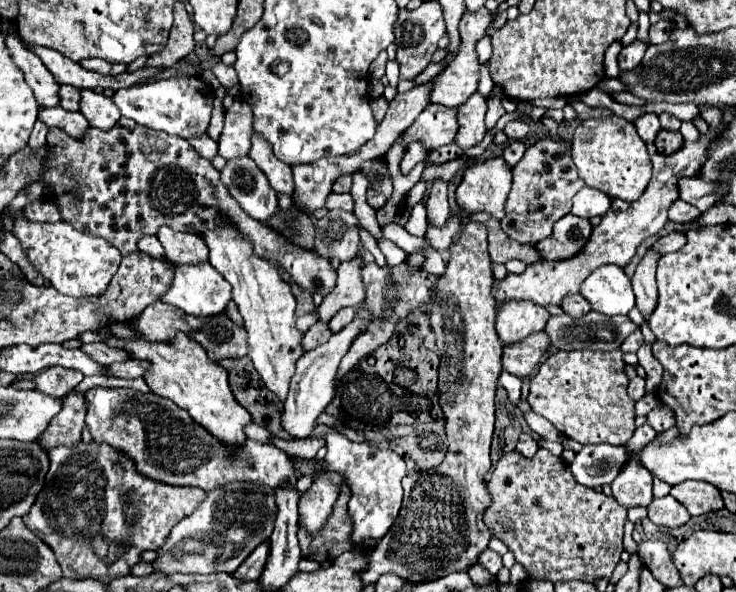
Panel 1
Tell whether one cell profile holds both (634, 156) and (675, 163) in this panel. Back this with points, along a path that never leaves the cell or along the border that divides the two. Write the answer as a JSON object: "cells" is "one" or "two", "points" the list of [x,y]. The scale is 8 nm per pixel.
{"cells":"two","points":[[611,199],[619,198],[626,202],[633,202],[640,198],[648,187],[651,178],[651,157]]}

